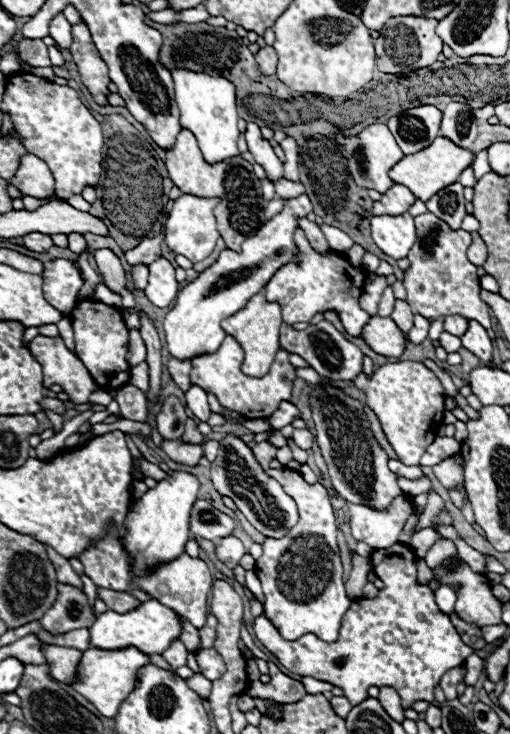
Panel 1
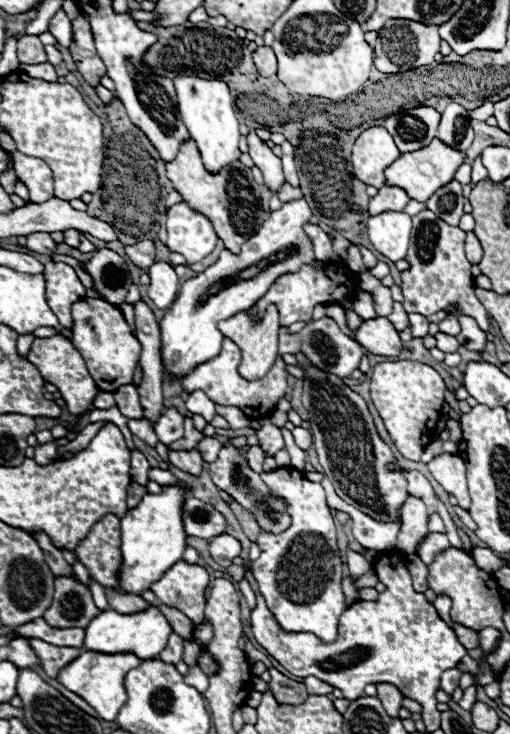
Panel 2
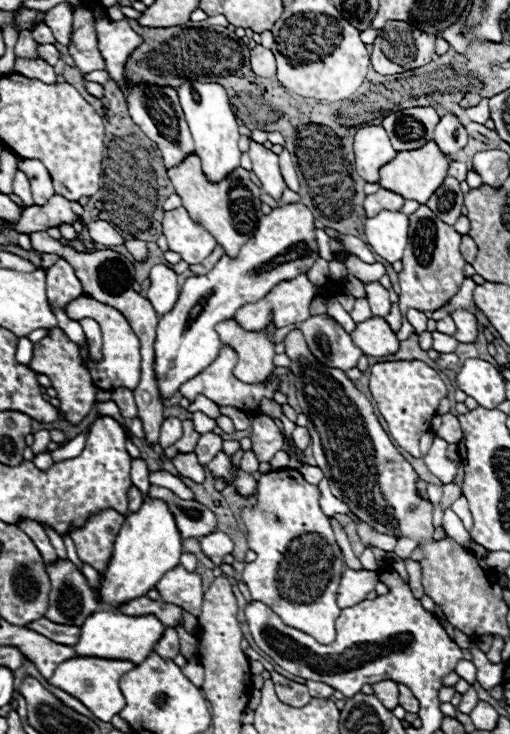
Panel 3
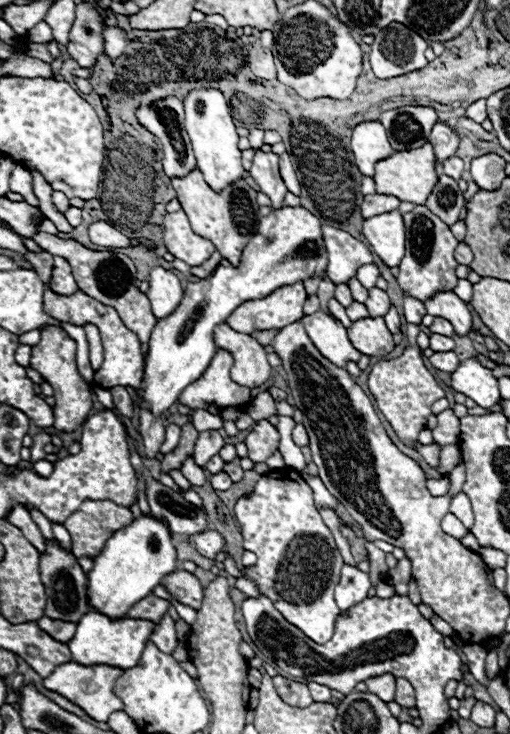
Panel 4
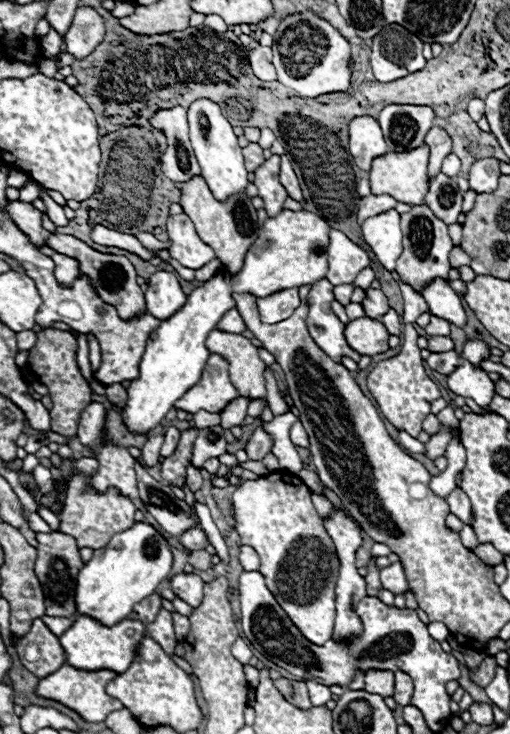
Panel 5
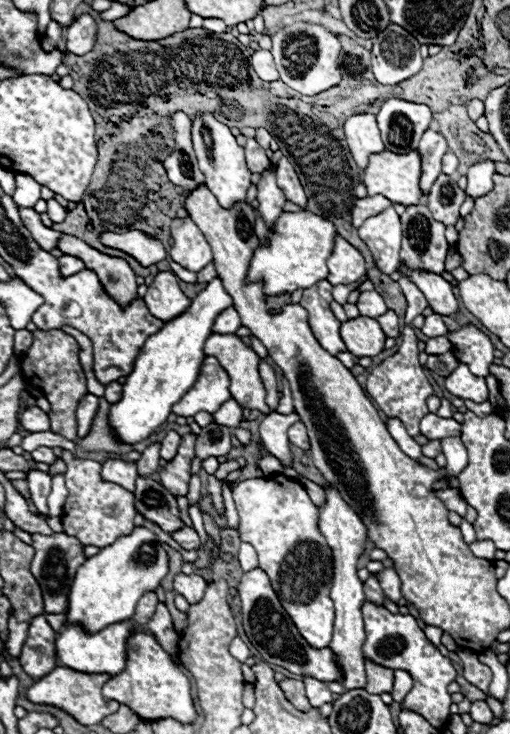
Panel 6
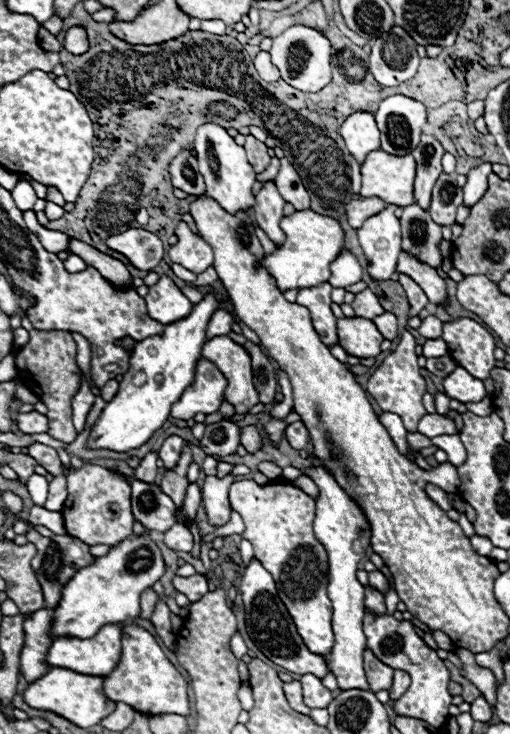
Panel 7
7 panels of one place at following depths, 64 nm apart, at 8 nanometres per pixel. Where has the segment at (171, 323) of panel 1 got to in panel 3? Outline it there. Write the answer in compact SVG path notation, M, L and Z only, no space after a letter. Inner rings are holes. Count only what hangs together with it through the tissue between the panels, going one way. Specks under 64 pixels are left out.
M286 204L274 208L260 220L256 234L242 246L238 258L224 254L218 264L204 276L192 276L184 282L176 306L158 320L156 328L156 380L160 396L170 398L184 380L192 378L208 366L220 352L222 342L214 330L218 322L230 320L244 304L264 298L276 282L296 278L308 272L318 260L314 236L314 216L302 204Z

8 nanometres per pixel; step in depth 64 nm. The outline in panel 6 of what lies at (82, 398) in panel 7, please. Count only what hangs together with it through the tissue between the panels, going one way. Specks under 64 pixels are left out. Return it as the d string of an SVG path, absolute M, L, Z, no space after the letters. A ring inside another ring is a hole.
M88 394L88 396L80 402L80 406L78 406L78 410L76 410L78 436L80 436L80 438L88 436L88 432L90 432L90 428L92 428L92 420L94 420L96 412L98 412L98 398L96 398L96 396L92 396L92 394Z

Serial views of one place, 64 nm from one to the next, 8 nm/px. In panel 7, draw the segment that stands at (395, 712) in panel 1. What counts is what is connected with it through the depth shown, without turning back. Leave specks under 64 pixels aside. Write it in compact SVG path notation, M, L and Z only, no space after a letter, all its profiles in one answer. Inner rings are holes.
M370 650L364 652L364 670L368 674L368 684L372 692L378 690L390 690L392 686L392 668L384 666Z

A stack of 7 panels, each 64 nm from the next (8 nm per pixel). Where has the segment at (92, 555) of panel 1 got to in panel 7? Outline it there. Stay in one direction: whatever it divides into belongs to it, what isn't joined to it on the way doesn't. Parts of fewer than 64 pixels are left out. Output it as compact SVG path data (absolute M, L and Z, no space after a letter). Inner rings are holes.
M86 462L80 470L68 468L66 472L66 484L68 484L68 498L62 508L66 534L82 540L84 544L106 544L114 546L120 540L132 536L132 492L130 484L110 474L106 468L96 466L92 462Z

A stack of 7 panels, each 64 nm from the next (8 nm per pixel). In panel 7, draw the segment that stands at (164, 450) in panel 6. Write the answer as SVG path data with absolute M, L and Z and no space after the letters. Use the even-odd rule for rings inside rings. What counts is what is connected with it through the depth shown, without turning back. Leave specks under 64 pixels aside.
M168 436L164 440L164 444L158 450L158 458L164 462L164 468L172 468L176 466L178 458L180 458L180 450L184 446L184 440L180 436Z

